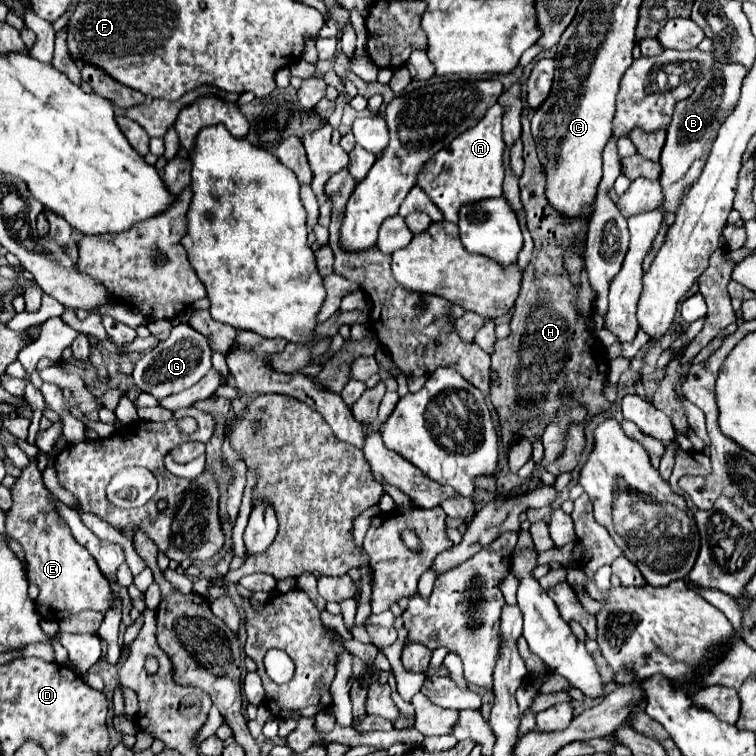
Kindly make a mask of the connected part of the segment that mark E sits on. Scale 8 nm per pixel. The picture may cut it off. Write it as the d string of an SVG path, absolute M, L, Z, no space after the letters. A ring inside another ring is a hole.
M37 459L23 470L15 486L11 488L13 506L7 512L7 532L23 544L27 558L27 576L41 590L35 606L43 618L55 622L81 610L97 610L105 614L113 606L113 590L109 586L109 580L103 576L87 548L73 538L65 520L53 514L53 506L49 502L51 492L43 484L36 461Z

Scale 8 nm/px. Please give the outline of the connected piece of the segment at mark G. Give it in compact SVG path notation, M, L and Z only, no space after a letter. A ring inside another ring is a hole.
M181 324L171 330L167 340L163 340L157 348L145 352L137 360L137 364L133 368L133 382L139 390L143 390L159 400L169 394L177 394L185 388L191 388L209 370L211 370L211 348L209 348L207 340L199 332L189 328L187 324Z

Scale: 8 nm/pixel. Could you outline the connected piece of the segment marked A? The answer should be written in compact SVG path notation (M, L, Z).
M499 104L491 106L485 118L469 128L467 132L459 134L447 148L435 154L435 158L425 166L419 176L419 186L425 194L439 206L445 214L445 220L457 222L459 208L463 204L479 202L485 198L499 198L503 194L503 133L502 121L503 108Z

